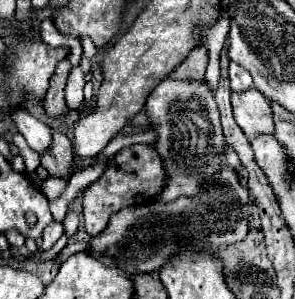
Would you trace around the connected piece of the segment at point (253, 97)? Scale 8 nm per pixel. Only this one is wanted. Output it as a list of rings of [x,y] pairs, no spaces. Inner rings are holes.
[[[249,89],[245,93],[233,91],[231,101],[233,101],[235,121],[249,139],[259,135],[271,135],[275,131],[271,105],[257,89]]]

